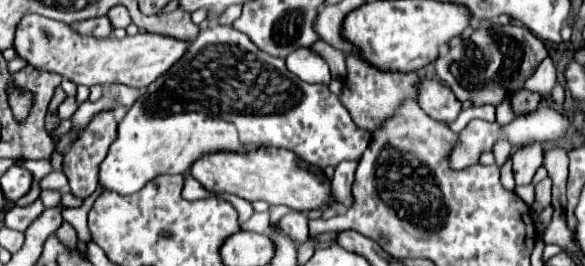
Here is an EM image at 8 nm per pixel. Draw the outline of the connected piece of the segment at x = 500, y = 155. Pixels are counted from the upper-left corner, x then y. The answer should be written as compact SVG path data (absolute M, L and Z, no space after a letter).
M503 139L503 141L497 141L495 145L493 145L493 155L495 155L495 163L501 167L503 163L505 163L505 159L509 157L509 151L511 151L511 147L509 147L509 141L507 139Z

